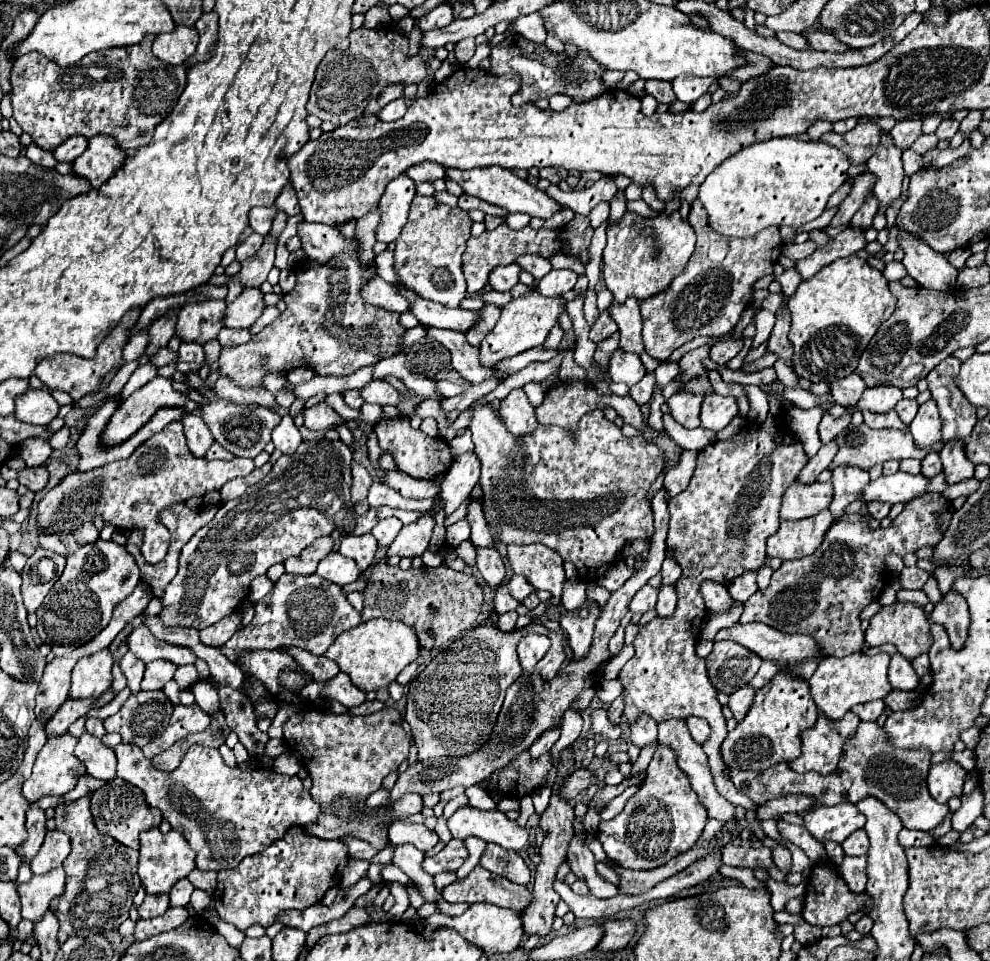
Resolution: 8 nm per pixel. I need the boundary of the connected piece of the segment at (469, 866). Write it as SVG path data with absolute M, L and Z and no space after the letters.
M466 837L466 839L464 839L464 845L466 845L466 849L468 849L468 853L470 853L470 857L468 857L468 859L466 859L466 863L456 871L458 879L464 879L464 877L474 869L474 865L478 863L478 859L480 859L480 855L482 855L484 847L486 847L486 843L484 843L484 841L480 841L478 837Z

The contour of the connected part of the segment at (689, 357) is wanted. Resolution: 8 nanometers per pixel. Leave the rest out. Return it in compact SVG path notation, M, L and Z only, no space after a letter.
M702 345L694 351L688 351L682 355L682 359L678 361L680 365L680 375L674 377L672 383L678 385L678 391L686 391L692 395L712 395L712 383L708 379L708 369L704 365L704 359L710 357L710 347Z

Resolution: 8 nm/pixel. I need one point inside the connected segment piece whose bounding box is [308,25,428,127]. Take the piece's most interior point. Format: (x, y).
(346, 80)

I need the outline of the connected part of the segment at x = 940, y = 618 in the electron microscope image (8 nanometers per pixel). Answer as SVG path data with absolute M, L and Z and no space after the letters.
M948 591L942 597L942 601L934 607L932 621L942 623L946 627L946 631L950 635L950 643L954 645L954 649L962 649L962 643L966 641L966 635L968 635L970 615L968 615L966 599L962 599L960 593Z

